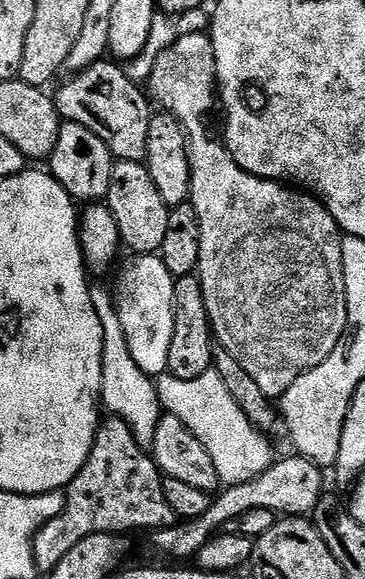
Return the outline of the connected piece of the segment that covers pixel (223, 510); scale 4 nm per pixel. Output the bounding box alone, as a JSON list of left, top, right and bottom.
[150,455,325,563]

